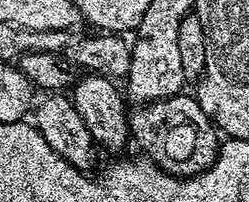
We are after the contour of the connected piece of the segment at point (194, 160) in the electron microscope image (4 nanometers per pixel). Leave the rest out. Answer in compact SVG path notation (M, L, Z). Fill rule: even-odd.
M180 93L171 95L169 98L158 99L157 102L138 104L128 112L128 123L133 143L142 150L140 152L170 175L183 178L200 175L205 169L211 167L219 155L221 139L218 130L192 94Z

